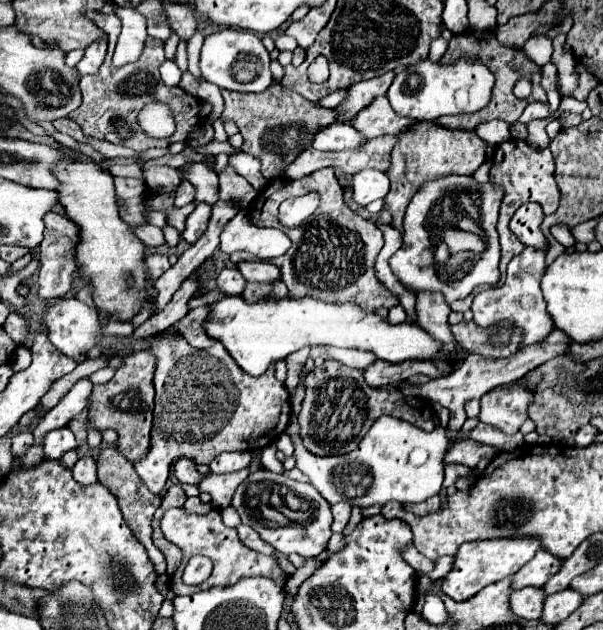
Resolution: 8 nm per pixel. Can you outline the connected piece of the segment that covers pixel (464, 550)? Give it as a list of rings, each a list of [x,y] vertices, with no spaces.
[[[501,538],[501,540],[477,540],[477,542],[465,542],[459,546],[455,558],[453,558],[453,570],[449,574],[445,574],[441,580],[433,580],[431,586],[427,590],[417,592],[417,604],[415,604],[415,612],[419,612],[419,608],[425,602],[425,596],[429,594],[437,594],[439,590],[453,598],[455,602],[467,600],[471,596],[475,596],[481,588],[485,588],[491,582],[503,580],[511,574],[515,574],[521,566],[525,566],[535,552],[539,550],[539,542],[535,538]]]

